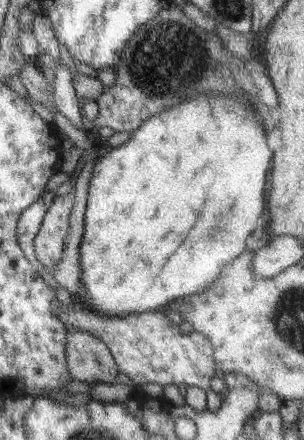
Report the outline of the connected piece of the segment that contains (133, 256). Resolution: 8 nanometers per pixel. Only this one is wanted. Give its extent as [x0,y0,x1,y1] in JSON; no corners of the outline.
[80,91,273,318]

